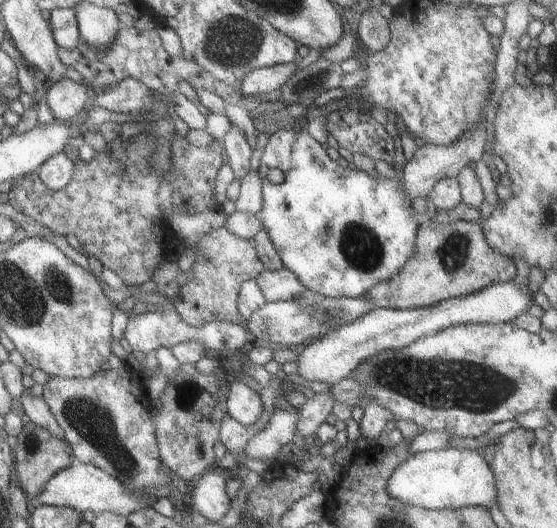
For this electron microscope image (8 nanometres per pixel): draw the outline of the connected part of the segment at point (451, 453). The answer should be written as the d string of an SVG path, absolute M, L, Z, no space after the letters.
M449 446L441 450L414 453L390 474L386 487L391 498L424 509L481 507L489 510L492 506L499 506L489 464L475 450Z

